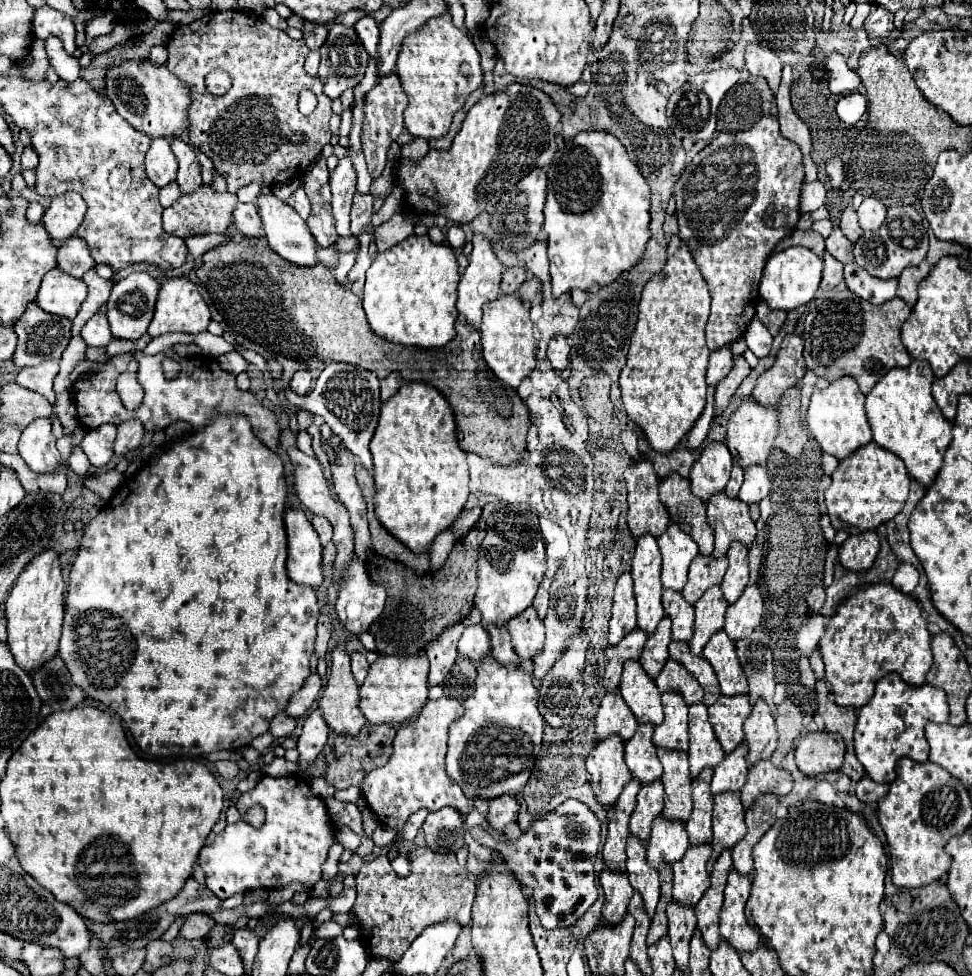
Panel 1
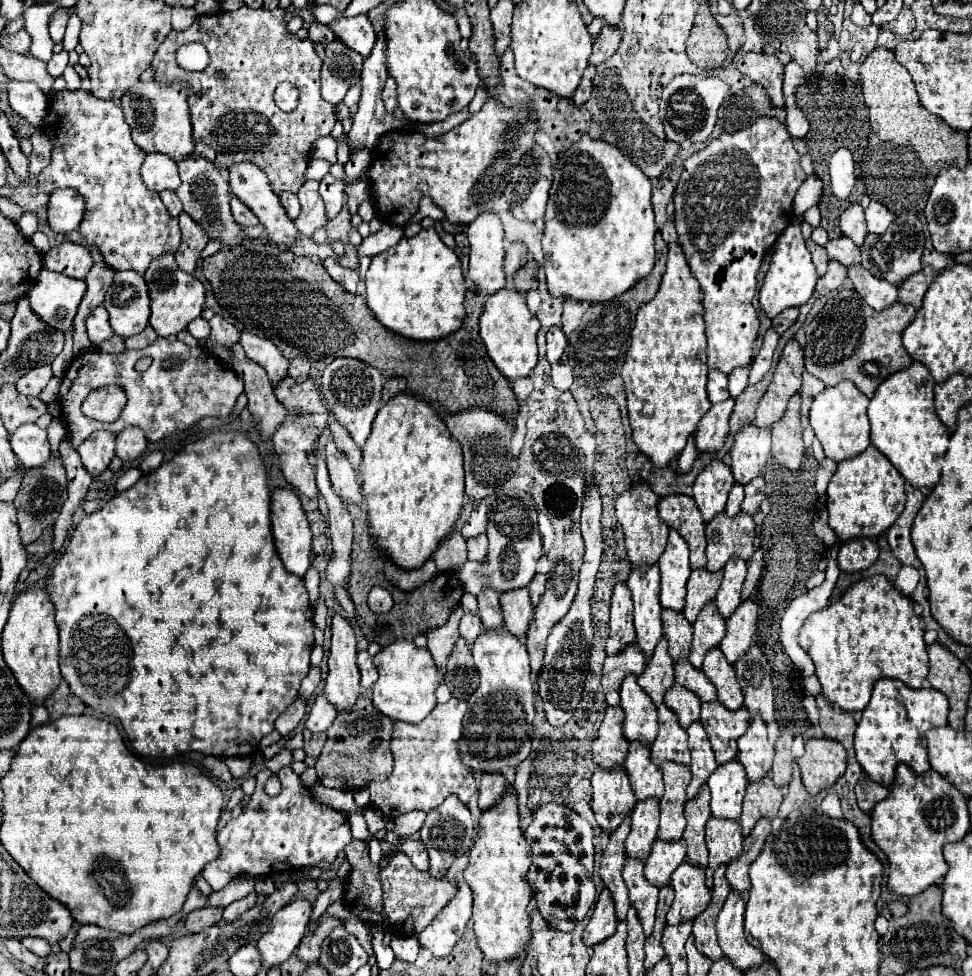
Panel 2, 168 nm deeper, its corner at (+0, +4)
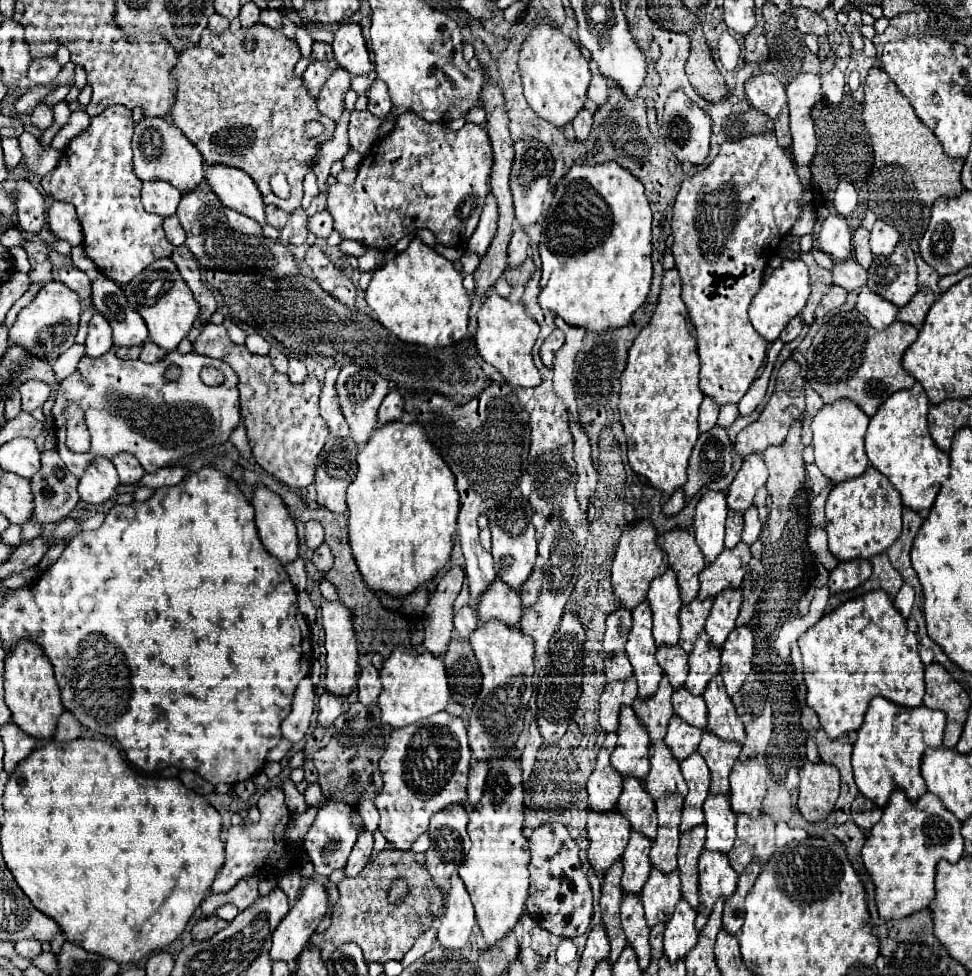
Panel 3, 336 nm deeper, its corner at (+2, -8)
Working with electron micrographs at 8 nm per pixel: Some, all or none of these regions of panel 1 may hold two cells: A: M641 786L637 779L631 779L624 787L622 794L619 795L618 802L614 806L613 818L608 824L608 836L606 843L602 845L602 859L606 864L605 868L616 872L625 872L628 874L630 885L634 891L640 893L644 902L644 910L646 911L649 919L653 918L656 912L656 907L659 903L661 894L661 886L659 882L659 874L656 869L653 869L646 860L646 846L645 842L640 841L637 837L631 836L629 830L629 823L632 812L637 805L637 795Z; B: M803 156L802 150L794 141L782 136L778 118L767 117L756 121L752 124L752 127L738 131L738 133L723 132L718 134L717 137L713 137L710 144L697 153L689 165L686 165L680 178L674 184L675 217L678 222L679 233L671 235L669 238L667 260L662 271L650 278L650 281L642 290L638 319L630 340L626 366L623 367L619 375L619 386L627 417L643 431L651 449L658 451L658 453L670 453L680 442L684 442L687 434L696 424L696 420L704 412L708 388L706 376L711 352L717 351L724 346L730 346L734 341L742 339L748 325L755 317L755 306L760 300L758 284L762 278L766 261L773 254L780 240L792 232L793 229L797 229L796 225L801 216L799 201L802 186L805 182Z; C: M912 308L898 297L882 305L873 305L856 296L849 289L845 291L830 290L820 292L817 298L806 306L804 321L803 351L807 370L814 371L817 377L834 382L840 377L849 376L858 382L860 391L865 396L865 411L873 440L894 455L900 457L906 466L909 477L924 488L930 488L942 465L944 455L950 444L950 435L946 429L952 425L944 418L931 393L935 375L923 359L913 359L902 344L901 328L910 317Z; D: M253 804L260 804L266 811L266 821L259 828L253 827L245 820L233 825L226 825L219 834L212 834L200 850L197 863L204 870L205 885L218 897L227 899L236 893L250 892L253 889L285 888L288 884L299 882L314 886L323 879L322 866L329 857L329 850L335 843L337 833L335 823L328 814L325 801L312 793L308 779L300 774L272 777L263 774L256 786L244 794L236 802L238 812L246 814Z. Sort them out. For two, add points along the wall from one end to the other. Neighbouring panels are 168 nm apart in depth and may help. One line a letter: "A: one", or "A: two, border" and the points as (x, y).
A: two, border (630, 835), (625, 844), (625, 871)
B: two, border (677, 235), (687, 246), (709, 292), (710, 308), (704, 337), (710, 352)
C: two, border (913, 360), (904, 367), (892, 367), (864, 395)
D: one

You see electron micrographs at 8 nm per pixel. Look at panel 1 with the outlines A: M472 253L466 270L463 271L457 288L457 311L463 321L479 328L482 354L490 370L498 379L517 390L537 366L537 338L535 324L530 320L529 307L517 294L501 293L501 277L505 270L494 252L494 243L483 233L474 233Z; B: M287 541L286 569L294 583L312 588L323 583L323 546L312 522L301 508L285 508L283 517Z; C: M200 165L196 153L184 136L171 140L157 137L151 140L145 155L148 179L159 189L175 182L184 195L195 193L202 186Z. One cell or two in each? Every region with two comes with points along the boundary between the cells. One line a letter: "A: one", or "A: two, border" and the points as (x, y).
A: two, border (502, 295), (494, 300), (487, 301), (482, 306), (479, 328)
B: one
C: two, border (170, 140), (169, 145), (177, 163), (175, 182)

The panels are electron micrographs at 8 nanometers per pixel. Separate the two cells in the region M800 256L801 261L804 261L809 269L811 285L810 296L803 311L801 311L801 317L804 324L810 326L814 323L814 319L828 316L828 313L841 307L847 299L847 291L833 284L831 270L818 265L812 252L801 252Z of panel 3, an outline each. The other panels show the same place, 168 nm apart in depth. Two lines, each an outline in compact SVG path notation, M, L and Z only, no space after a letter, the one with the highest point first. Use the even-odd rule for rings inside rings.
M801 252L800 256L801 261L804 261L809 269L809 281L811 285L810 296L803 311L801 311L801 317L804 324L810 326L815 321L815 312L820 301L827 295L830 287L832 287L833 274L831 270L825 269L825 267L821 267L821 265L816 263L812 252Z
M832 284L827 295L825 295L822 301L820 301L816 309L815 319L820 319L825 317L825 315L828 316L828 313L834 311L834 309L838 309L838 307L841 307L847 299L846 295L847 291L845 291L842 287Z

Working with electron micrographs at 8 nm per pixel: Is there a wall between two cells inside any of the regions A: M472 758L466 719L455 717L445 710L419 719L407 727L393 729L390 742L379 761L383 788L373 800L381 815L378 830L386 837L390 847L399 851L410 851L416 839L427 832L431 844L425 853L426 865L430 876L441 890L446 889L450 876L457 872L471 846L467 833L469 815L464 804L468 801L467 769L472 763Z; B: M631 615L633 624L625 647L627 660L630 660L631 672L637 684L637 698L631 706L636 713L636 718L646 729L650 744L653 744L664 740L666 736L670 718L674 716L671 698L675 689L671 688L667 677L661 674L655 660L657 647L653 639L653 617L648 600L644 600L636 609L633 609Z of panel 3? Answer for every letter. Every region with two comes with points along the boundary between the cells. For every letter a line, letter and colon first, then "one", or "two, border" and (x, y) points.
A: two, border (463, 804), (454, 802), (438, 810), (429, 819), (427, 831)
B: two, border (662, 675), (653, 695), (648, 699), (637, 699)

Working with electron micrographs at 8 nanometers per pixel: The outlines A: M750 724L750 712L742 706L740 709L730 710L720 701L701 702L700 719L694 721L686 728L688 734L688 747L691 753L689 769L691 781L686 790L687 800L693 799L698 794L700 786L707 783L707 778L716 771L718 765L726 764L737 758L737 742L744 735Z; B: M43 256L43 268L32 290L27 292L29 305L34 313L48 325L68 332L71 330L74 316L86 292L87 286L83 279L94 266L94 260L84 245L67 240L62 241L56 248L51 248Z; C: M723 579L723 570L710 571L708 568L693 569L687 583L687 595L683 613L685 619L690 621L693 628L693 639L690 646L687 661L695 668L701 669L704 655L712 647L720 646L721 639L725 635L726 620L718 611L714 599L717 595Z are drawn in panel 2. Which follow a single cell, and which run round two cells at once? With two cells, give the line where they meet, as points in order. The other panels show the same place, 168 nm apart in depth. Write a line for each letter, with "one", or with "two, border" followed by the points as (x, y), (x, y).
A: two, border (700, 719), (705, 728), (715, 760), (719, 764)
B: two, border (43, 268), (62, 272), (82, 280)
C: two, border (713, 600), (709, 600), (700, 609), (692, 624)

